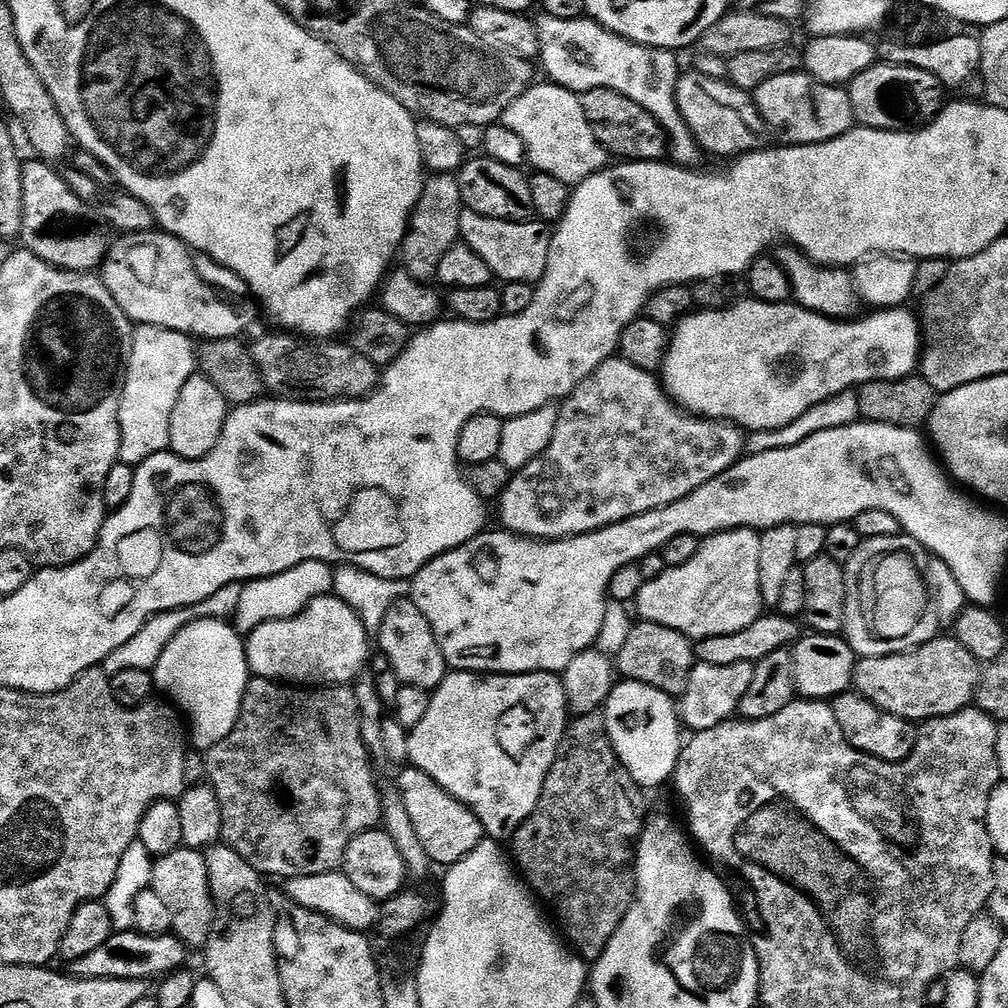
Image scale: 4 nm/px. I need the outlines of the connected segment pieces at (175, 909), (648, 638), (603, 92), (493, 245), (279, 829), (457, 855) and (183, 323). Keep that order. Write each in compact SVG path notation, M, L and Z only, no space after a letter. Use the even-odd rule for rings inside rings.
M182 846L178 850L174 850L174 854L155 857L152 865L150 891L158 894L158 898L162 898L162 902L170 909L171 935L177 936L181 944L189 949L203 949L218 915L216 904L212 901L204 852Z
M649 620L633 623L621 652L614 657L614 667L624 680L654 686L654 690L662 690L673 698L684 695L693 663L693 641L678 630L670 630L670 626L658 626Z
M595 88L583 93L586 122L590 122L590 130L594 130L594 138L613 157L624 162L634 160L663 161L668 156L668 136L662 126L638 102L626 98L626 94L618 94L618 90Z
M465 210L460 223L460 240L470 246L470 250L474 250L474 254L486 262L486 266L490 266L497 281L535 285L546 274L552 232L542 220L533 218L524 222L502 222L498 218L486 218Z
M249 679L244 697L242 698L242 710L238 714L238 722L234 722L234 730L222 738L213 748L203 753L204 772L207 783L218 794L218 802L222 806L222 840L228 847L240 854L255 872L268 876L313 876L314 874L326 874L337 871L344 863L346 846L358 838L358 834L370 832L381 827L382 806L380 805L381 785L376 784L376 772L374 761L367 746L362 742L362 730L358 718L358 702L354 698L351 687L348 686L289 686L275 680Z
M411 766L401 767L399 772L400 777L395 777L394 780L396 789L400 792L402 802L406 802L410 822L414 822L414 834L418 834L433 865L451 866L462 862L462 858L466 858L470 850L477 848L486 839L482 822L478 822L471 808L442 790L442 786L438 786L438 782L430 778L430 774Z
M169 232L120 234L111 241L108 258L102 265L106 290L122 306L133 325L149 324L175 332L187 332L201 341L235 340L248 328L248 316L227 304L192 265L193 253L187 244ZM117 238L117 240L116 240Z

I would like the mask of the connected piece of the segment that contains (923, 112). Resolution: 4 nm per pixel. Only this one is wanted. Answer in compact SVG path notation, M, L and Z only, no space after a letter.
M872 64L846 85L856 124L883 132L911 132L931 124L946 103L946 89L934 74L905 64Z

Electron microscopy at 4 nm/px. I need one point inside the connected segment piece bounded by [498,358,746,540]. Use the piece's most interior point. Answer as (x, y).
(622, 447)

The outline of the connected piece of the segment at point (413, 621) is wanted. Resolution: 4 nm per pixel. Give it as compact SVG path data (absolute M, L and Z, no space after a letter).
M410 598L394 602L394 606L386 610L386 618L382 618L378 639L380 639L379 655L388 659L394 674L398 674L403 686L414 686L423 692L431 693L450 671L438 646L438 640L434 638L430 622Z

